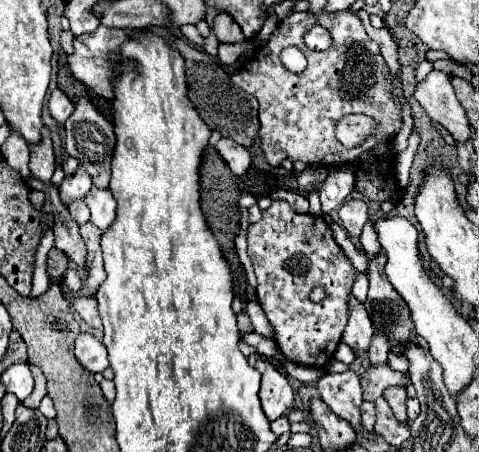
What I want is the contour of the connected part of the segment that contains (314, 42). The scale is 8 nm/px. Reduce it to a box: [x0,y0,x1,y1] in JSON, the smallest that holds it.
[305,25,331,51]

